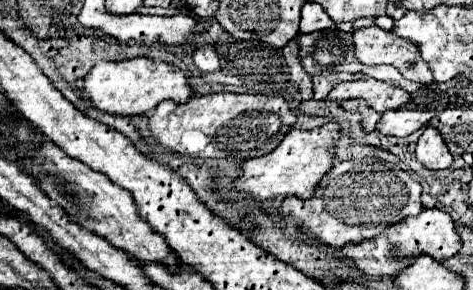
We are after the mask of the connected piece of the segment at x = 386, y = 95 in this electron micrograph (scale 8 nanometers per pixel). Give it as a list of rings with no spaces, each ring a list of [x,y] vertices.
[[[365,77],[359,81],[337,83],[327,95],[327,101],[337,105],[341,105],[347,99],[365,99],[367,105],[373,107],[377,113],[385,113],[387,109],[403,107],[409,99],[409,93],[399,89],[395,83]]]

